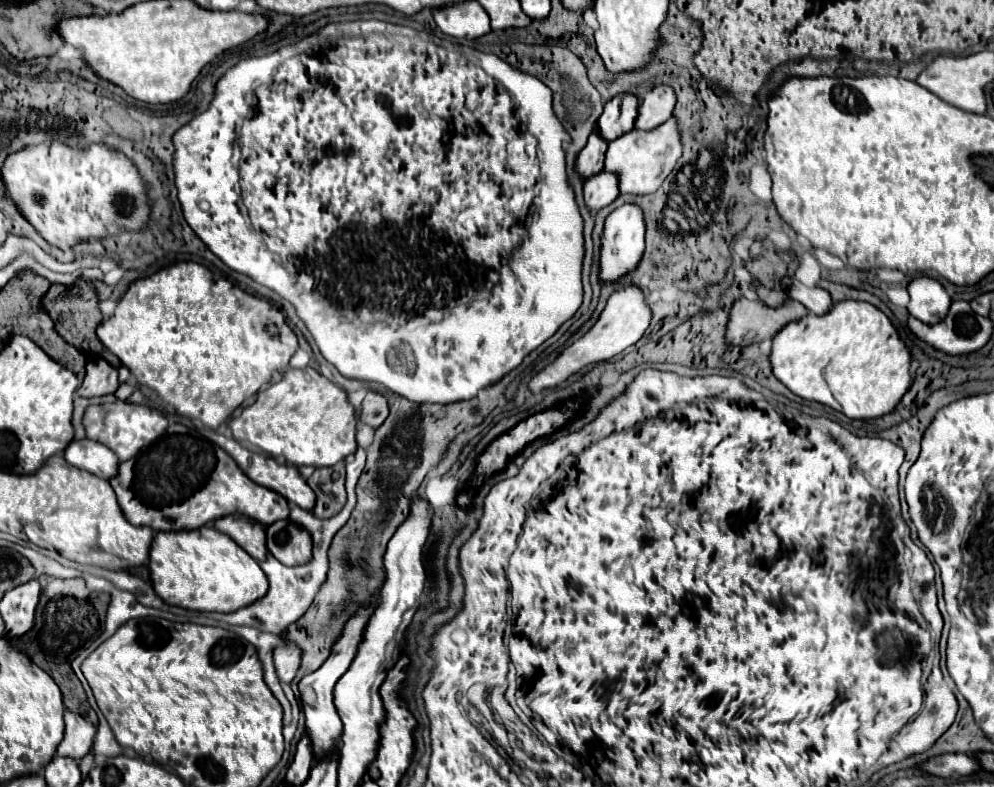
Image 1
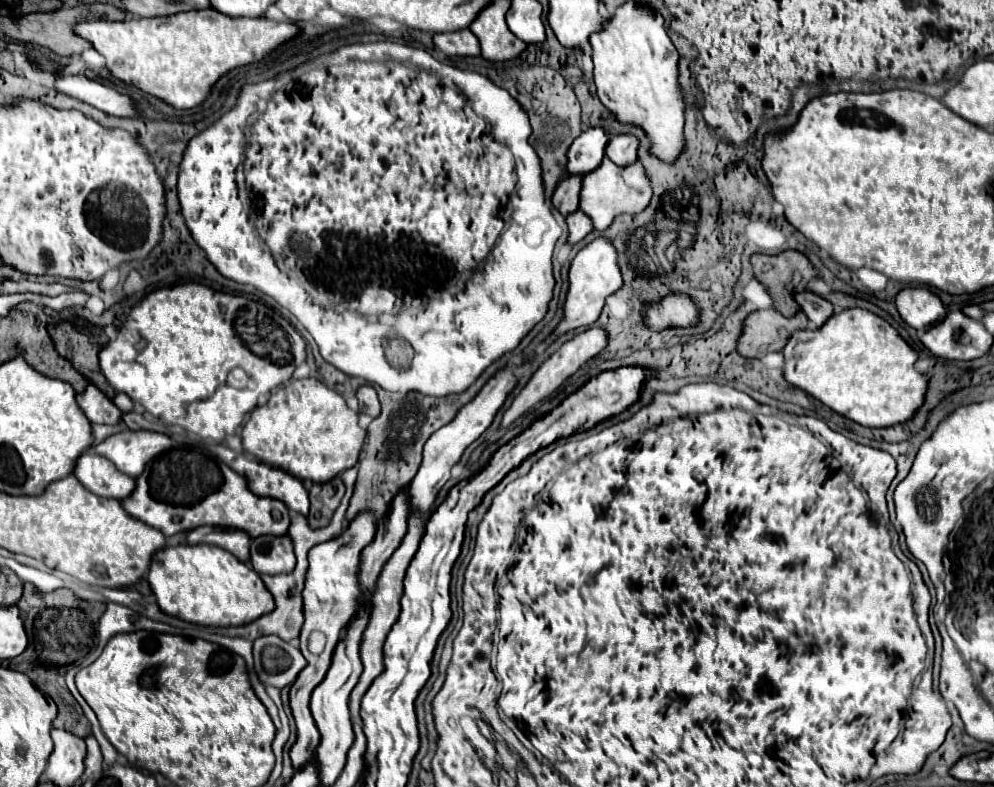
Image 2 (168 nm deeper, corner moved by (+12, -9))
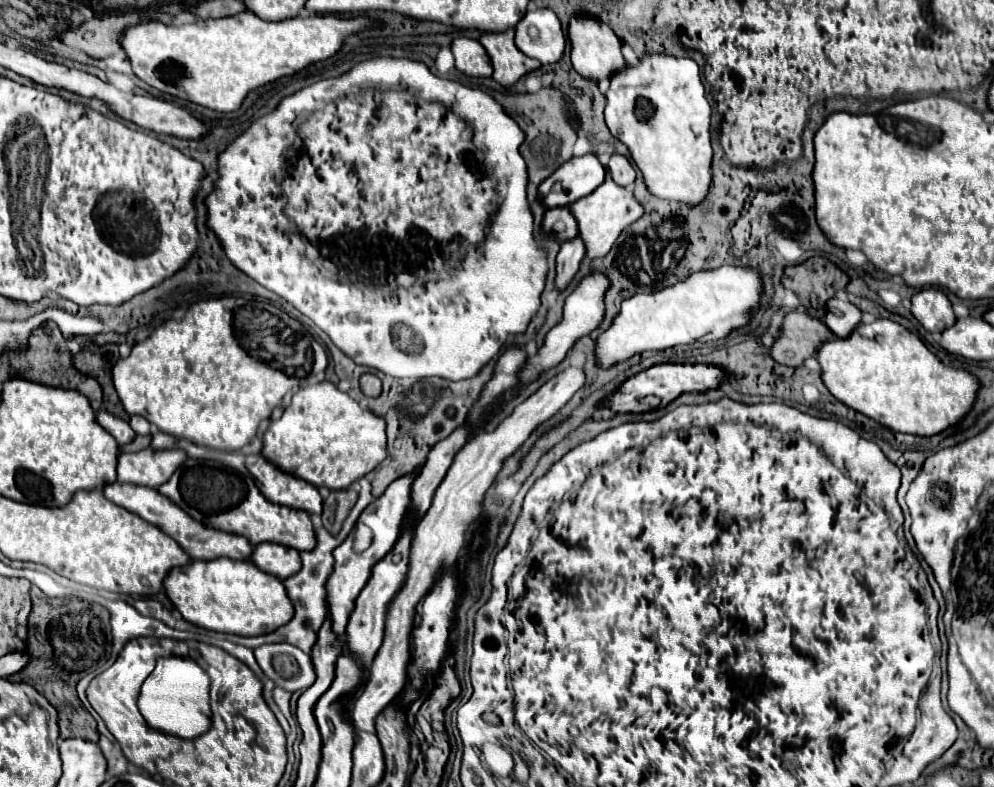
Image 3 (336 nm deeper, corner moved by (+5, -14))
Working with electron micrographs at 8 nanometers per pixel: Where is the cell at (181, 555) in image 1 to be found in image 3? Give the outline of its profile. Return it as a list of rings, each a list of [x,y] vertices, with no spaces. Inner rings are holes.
[[[230,557],[190,561],[184,567],[174,567],[168,571],[164,589],[186,621],[220,633],[254,637],[286,625],[294,615],[282,581],[258,571],[258,567],[254,567],[250,561],[234,561]]]

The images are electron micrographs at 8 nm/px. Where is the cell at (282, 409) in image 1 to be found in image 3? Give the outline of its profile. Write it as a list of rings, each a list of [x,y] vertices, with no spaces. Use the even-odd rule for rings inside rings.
[[[322,381],[294,393],[292,403],[284,409],[282,417],[272,421],[264,433],[262,455],[276,467],[282,467],[282,471],[290,471],[290,475],[314,483],[314,487],[346,489],[384,461],[384,427],[384,419],[362,409],[330,381]]]

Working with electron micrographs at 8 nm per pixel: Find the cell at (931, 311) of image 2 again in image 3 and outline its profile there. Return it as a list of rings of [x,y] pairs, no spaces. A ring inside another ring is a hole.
[[[924,289],[912,297],[912,315],[930,333],[942,333],[956,323],[952,305],[940,289]]]

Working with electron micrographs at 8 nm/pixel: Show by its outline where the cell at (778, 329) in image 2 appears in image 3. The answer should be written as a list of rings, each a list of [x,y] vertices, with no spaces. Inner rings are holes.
[[[794,309],[784,317],[774,347],[770,347],[770,357],[782,365],[800,367],[830,335],[832,333],[820,319],[812,319],[804,311]]]

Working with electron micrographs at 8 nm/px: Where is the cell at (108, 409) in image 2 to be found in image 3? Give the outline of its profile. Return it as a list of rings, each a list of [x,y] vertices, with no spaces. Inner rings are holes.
[[[98,409],[98,411],[96,411],[96,419],[98,419],[98,423],[100,423],[120,445],[122,445],[122,443],[130,443],[130,441],[134,439],[134,435],[136,435],[136,433],[132,431],[132,427],[128,425],[128,421],[112,415],[112,413],[106,411],[106,409]]]

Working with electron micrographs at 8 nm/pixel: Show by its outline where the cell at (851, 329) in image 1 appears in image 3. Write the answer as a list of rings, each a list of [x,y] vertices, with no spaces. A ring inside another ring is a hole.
[[[876,319],[868,325],[860,323],[846,339],[828,339],[818,347],[816,359],[822,369],[824,385],[840,403],[898,433],[930,437],[944,431],[968,413],[978,391],[978,381],[974,375],[942,365],[914,333],[888,319]]]

